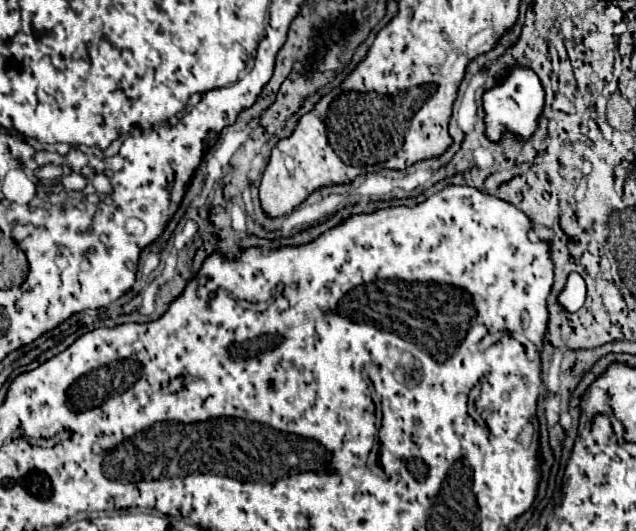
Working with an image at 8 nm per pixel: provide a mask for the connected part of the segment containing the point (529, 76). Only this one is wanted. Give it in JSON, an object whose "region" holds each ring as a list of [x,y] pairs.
{"region":[[[510,66],[504,80],[498,80],[482,96],[484,104],[484,134],[490,142],[498,144],[506,134],[512,134],[516,140],[526,142],[538,128],[540,116],[544,112],[544,86],[538,74],[532,68]]]}

